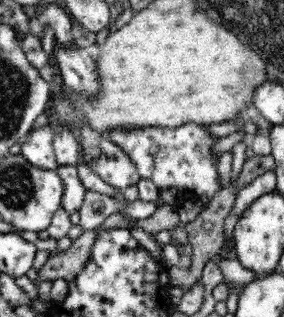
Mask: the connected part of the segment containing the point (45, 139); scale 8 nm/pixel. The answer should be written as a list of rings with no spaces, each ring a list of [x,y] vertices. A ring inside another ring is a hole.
[[[47,125],[30,132],[21,142],[22,157],[38,169],[54,171],[56,157],[54,156],[53,136],[54,131]]]

